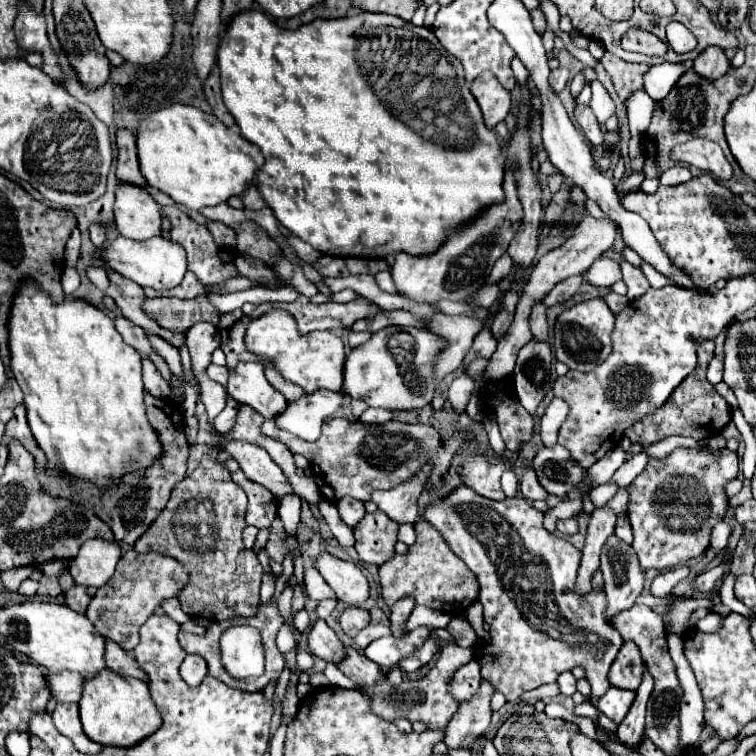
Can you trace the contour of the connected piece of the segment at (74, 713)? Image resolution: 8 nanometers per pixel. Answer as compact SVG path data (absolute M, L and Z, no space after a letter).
M58 703L52 713L52 719L54 719L56 729L74 743L76 751L98 753L102 749L102 745L90 741L84 735L82 723L80 723L80 713L78 713L78 703Z

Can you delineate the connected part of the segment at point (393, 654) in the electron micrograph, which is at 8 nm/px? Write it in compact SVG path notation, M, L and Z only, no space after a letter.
M418 627L414 631L410 631L404 639L396 639L396 637L382 637L382 639L376 639L372 641L362 653L378 663L380 667L388 667L388 665L396 665L402 655L412 655L412 651L416 651L416 647L420 647L424 643L424 639L432 635L426 627Z

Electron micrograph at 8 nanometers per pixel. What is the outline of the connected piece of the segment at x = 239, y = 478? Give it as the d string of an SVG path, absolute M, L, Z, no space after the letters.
M242 471L232 473L232 481L236 485L240 485L244 489L244 493L248 495L248 513L246 513L246 523L254 525L258 529L262 527L270 527L274 517L276 517L276 509L278 509L278 499L266 491L266 487L250 481Z

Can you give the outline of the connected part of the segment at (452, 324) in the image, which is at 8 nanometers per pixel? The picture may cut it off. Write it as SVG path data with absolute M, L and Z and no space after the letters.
M438 313L432 317L430 329L432 333L440 337L444 335L444 339L450 343L446 351L440 355L440 361L436 365L436 379L442 381L446 375L450 375L452 371L460 367L464 355L472 347L476 333L482 329L482 321L472 319L472 317L456 317L456 315Z

